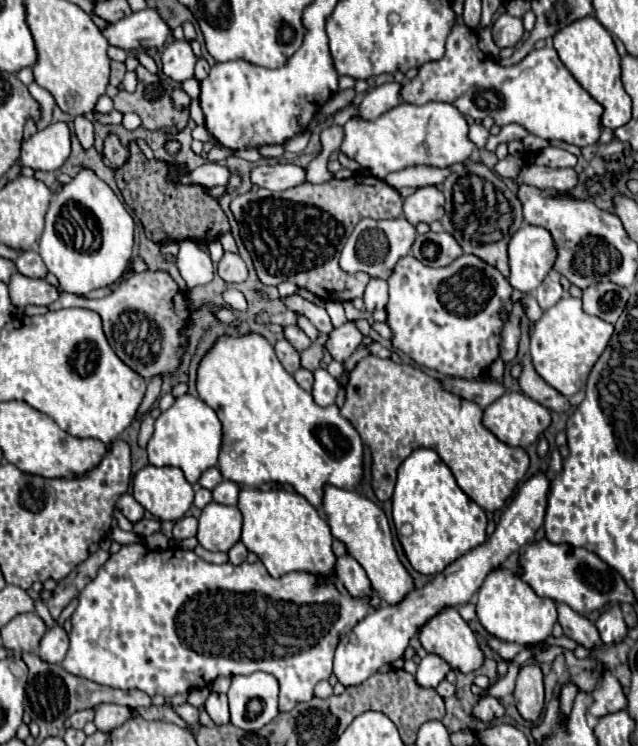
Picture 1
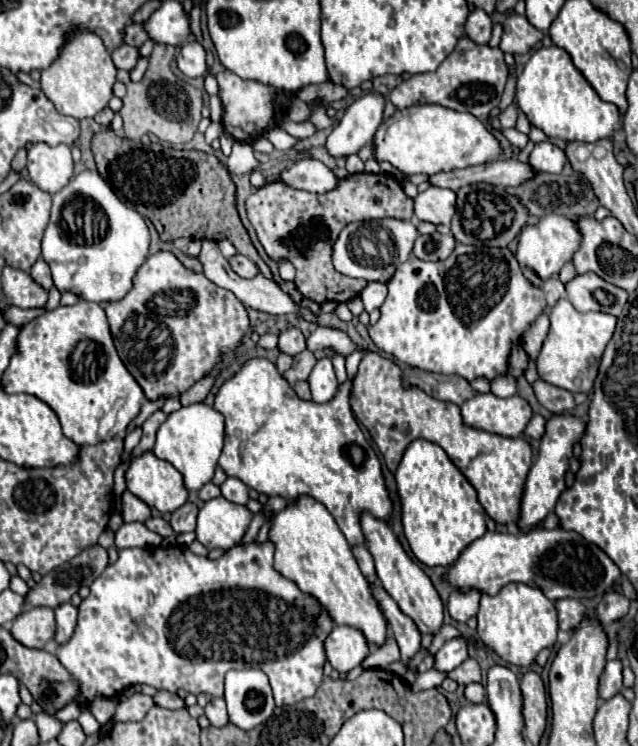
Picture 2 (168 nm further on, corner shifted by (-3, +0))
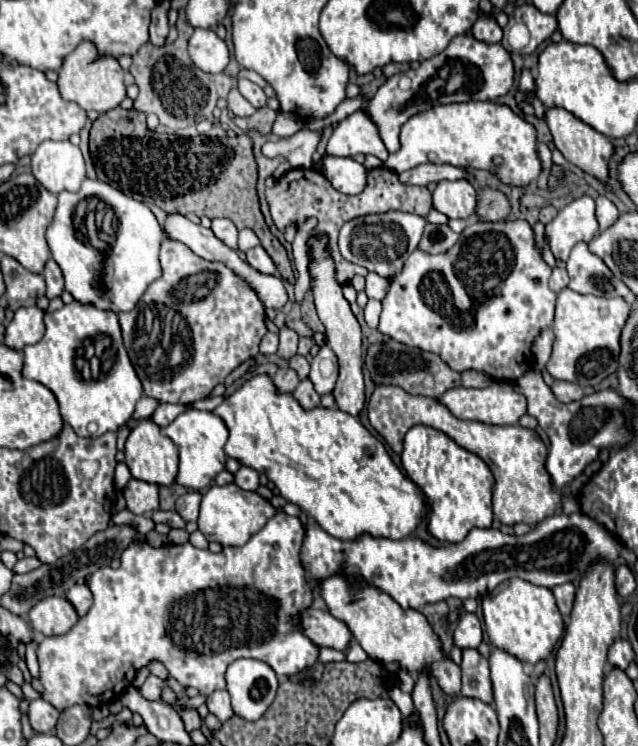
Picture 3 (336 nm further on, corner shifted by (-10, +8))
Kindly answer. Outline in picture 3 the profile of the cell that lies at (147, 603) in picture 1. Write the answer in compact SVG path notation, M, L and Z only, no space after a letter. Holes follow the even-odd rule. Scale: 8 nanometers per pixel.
M278 512L244 546L240 546L240 548L232 548L232 546L230 548L222 548L222 552L218 552L218 554L214 554L210 550L198 550L190 542L186 542L186 544L166 544L166 546L160 546L160 548L152 548L146 542L130 544L120 556L120 568L116 568L116 570L110 568L110 566L98 568L90 576L88 586L90 586L90 590L94 594L94 604L88 610L88 614L82 616L78 620L78 624L68 634L64 634L64 636L46 636L46 638L40 640L40 644L36 648L36 656L38 656L38 664L40 664L40 684L44 688L44 692L40 696L44 700L48 700L50 704L54 704L58 710L64 710L64 708L74 706L74 704L88 704L88 706L94 708L98 704L110 702L114 696L120 696L132 684L132 676L136 674L136 670L144 668L154 658L162 660L162 664L168 668L170 676L176 678L182 686L194 686L194 688L198 688L198 692L202 696L210 696L214 690L226 688L224 672L226 672L228 664L238 660L238 658L254 658L254 660L266 662L268 666L272 666L272 670L278 674L278 678L298 676L300 672L310 668L316 662L316 658L318 658L318 646L310 638L306 638L302 634L302 630L296 626L298 612L302 612L302 608L308 608L312 604L312 590L308 586L304 568L298 562L302 536L304 536L304 526L302 526L300 518L288 516L284 512Z

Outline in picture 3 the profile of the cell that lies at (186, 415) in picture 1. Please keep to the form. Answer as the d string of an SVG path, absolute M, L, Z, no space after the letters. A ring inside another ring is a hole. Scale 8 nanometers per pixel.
M190 408L190 410L182 412L170 426L166 426L164 434L178 446L176 484L192 488L192 490L202 490L202 488L210 486L214 482L216 474L220 474L224 470L224 464L226 464L224 444L228 440L228 428L212 412L202 412L202 410Z

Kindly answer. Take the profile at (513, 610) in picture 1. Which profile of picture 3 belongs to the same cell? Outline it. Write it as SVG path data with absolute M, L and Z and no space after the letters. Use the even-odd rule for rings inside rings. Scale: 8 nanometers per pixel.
M506 580L492 594L482 598L482 608L490 642L522 662L536 664L540 660L546 660L564 634L564 622L558 606L554 604L554 594L548 588L530 584L526 580Z

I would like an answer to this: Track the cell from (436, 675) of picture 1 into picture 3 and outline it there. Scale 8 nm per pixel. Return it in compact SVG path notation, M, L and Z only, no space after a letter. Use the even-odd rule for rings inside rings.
M466 612L454 630L454 644L458 648L476 648L482 642L482 624L480 618L472 612Z

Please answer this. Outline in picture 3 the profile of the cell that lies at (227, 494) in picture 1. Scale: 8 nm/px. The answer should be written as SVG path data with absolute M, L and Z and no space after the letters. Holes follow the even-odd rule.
M242 466L236 474L234 474L234 482L242 488L242 490L258 490L258 484L260 484L260 476L254 468L248 468L248 466Z

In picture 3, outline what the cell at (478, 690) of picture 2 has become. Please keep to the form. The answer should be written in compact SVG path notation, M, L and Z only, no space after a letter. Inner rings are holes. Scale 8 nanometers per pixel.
M464 648L460 668L462 668L462 696L494 704L488 660L476 648Z

